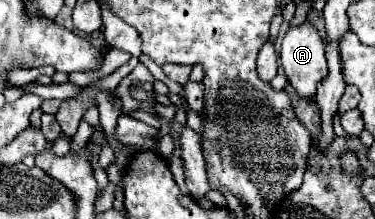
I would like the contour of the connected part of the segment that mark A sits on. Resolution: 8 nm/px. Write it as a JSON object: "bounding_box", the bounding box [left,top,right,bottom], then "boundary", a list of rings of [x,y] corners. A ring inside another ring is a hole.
{"bounding_box":[279,20,327,98],"boundary":[[[307,20],[299,26],[289,26],[279,58],[289,84],[303,98],[311,98],[315,86],[327,76],[323,38]]]}

